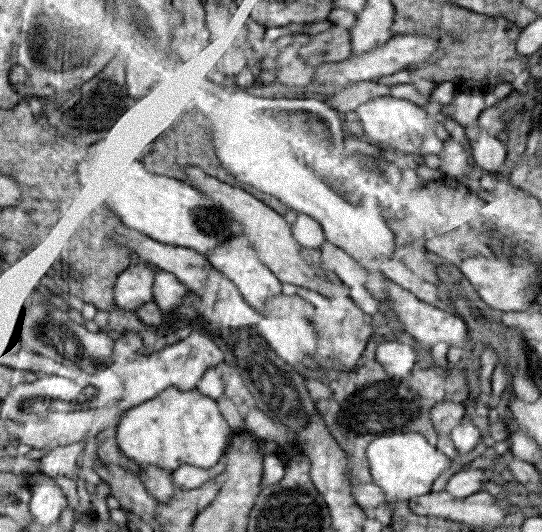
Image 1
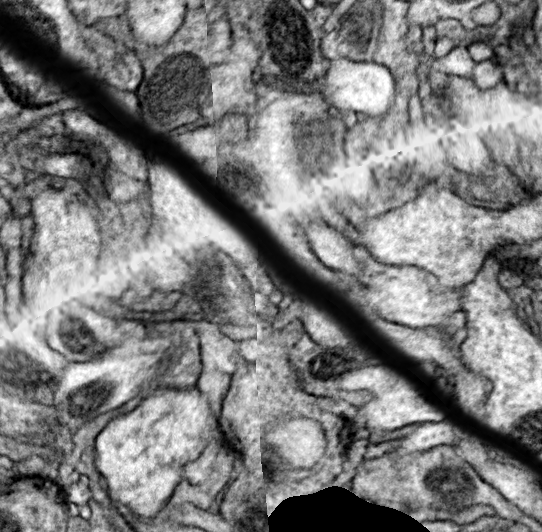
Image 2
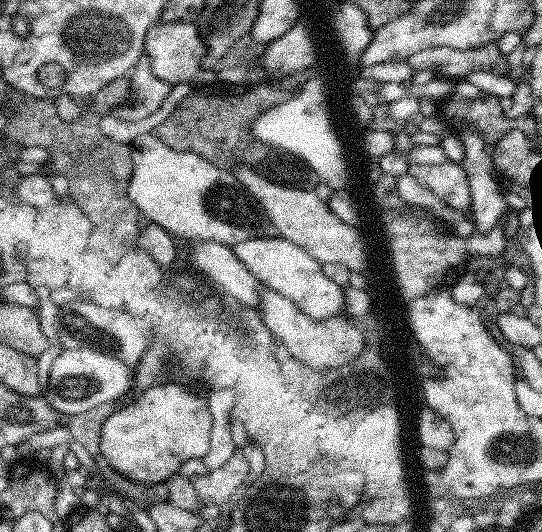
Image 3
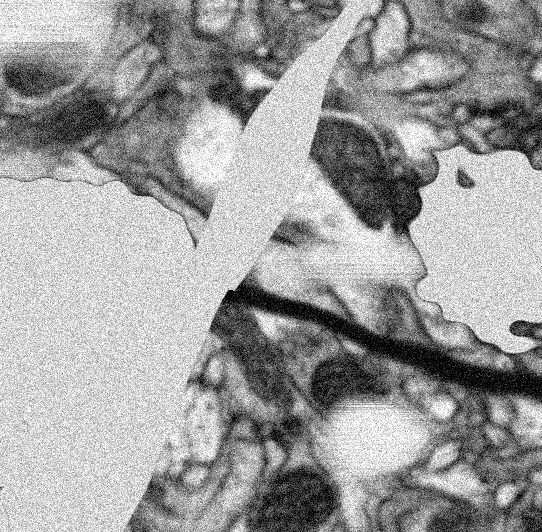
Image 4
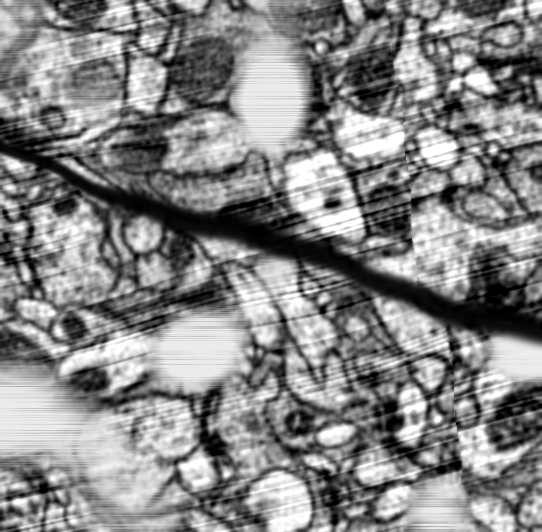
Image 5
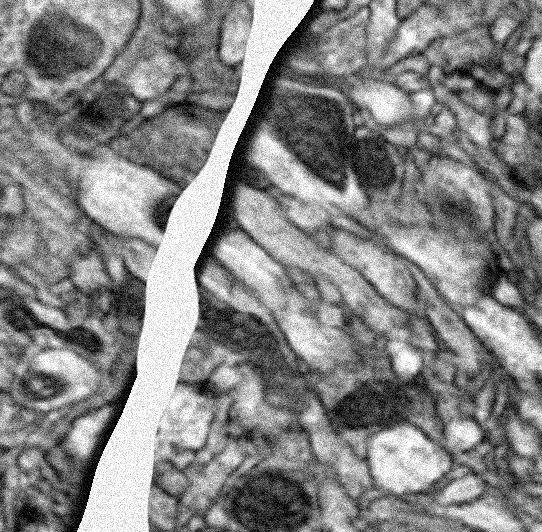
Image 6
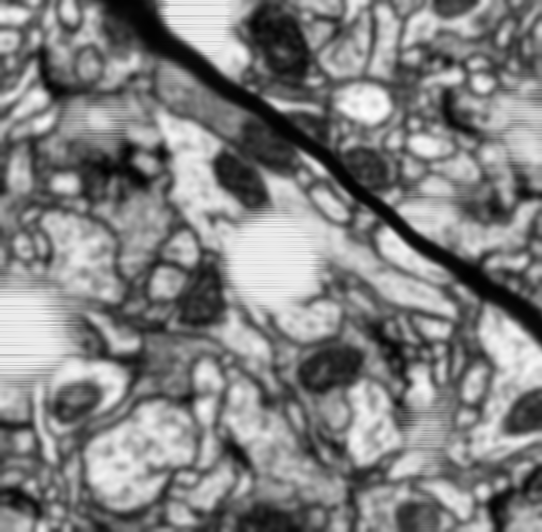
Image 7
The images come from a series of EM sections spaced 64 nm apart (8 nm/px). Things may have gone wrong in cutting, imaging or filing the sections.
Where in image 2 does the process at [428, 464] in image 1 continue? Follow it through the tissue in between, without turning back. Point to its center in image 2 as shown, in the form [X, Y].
[397, 403]

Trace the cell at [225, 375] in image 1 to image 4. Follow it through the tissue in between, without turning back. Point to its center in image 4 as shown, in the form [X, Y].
[298, 524]

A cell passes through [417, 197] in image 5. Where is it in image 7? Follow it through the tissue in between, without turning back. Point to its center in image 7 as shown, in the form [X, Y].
[416, 170]

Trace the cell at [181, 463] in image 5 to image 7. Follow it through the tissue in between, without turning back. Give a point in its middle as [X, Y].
[185, 476]

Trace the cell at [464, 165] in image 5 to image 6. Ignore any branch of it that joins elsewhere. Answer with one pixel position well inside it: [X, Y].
[460, 199]

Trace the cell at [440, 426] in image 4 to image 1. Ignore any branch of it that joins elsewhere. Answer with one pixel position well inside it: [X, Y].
[445, 416]

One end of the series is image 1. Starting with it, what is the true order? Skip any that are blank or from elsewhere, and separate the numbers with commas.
1, 4, 6, 3, 7, 2, 5

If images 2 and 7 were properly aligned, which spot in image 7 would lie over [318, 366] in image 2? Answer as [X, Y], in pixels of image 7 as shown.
[306, 376]

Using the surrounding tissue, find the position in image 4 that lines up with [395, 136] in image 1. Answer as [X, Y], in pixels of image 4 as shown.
[425, 159]

